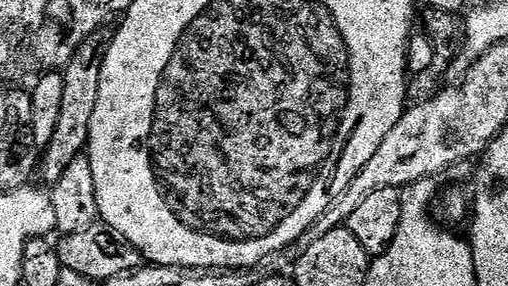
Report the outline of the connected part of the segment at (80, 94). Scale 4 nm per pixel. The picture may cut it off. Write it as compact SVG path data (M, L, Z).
M107 28L98 29L81 44L76 55L63 70L64 94L59 122L40 157L40 175L48 185L56 184L70 163L83 154L89 144L92 114L96 111L96 102L99 99L100 72L103 70L103 61L110 46L111 36Z

